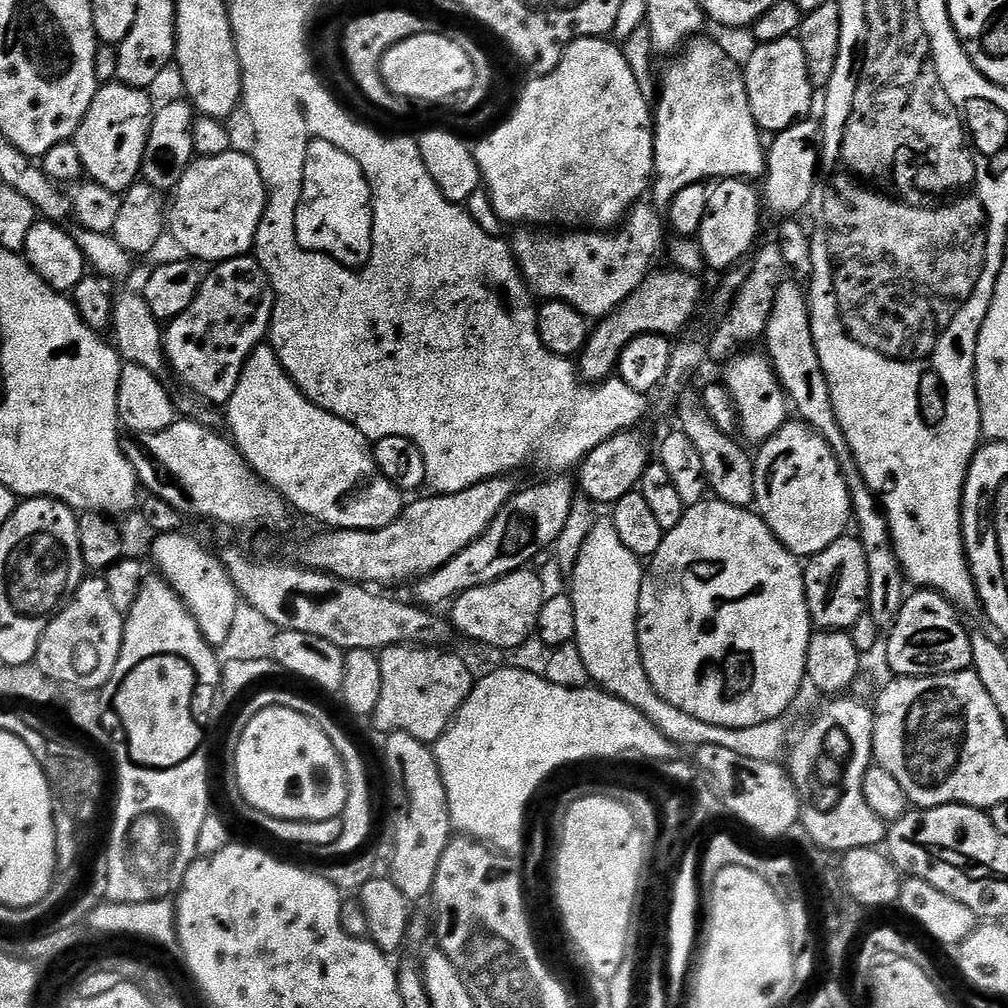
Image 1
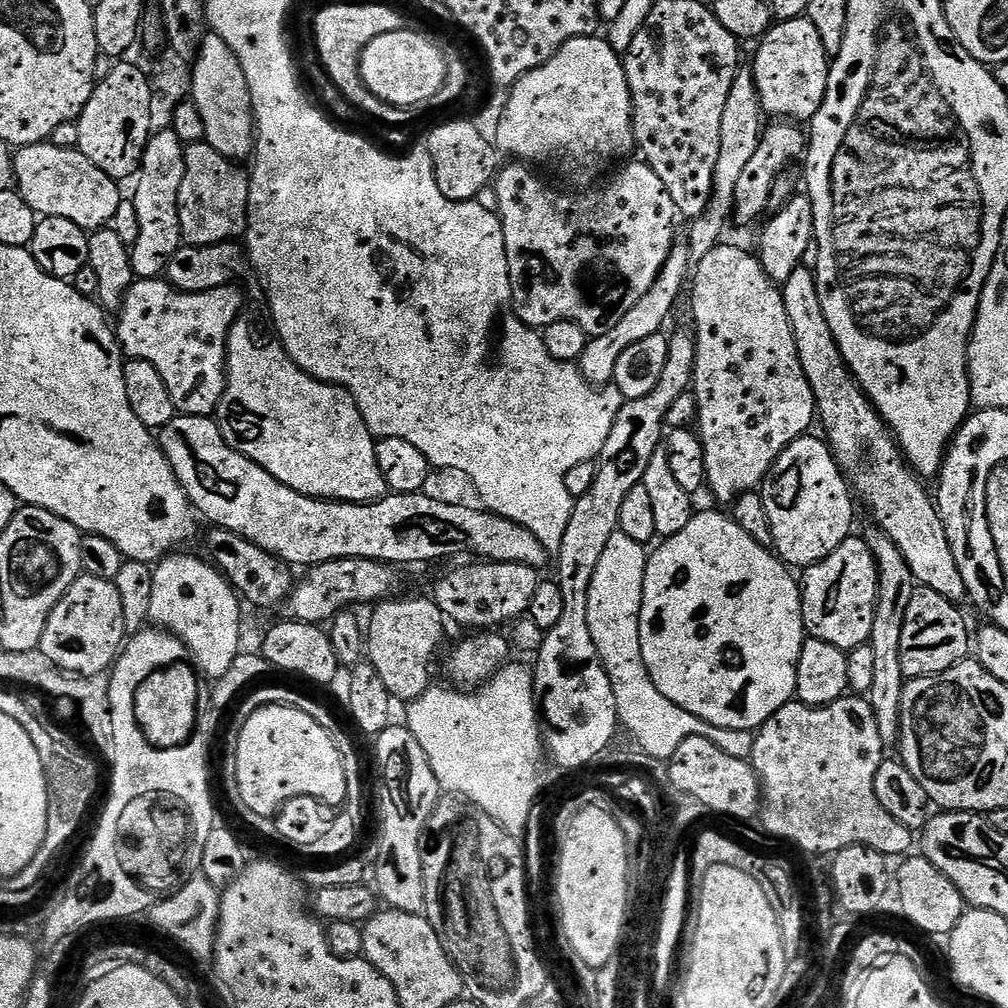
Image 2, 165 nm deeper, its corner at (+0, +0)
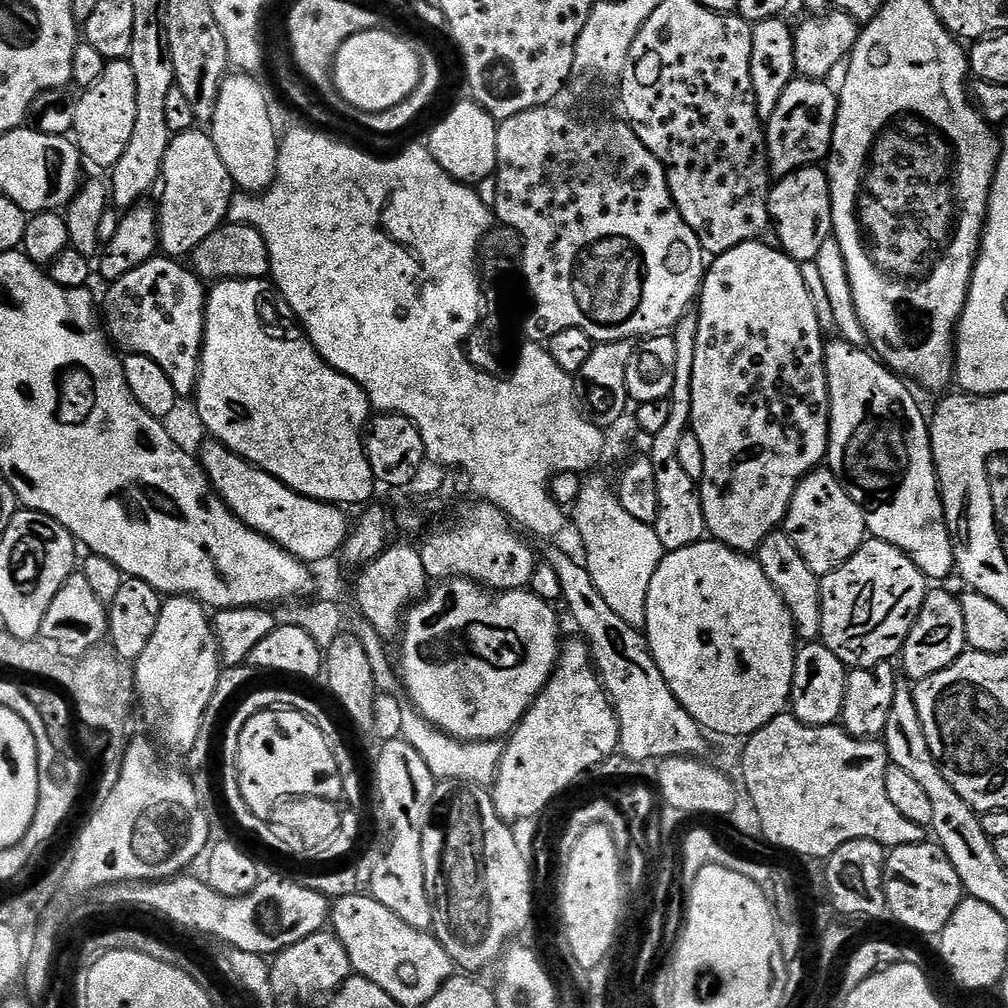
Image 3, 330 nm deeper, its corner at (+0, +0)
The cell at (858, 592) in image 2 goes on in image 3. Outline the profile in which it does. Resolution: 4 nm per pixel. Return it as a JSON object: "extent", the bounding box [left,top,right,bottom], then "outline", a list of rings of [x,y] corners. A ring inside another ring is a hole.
{"extent":[820,538,930,669],"outline":[[[871,538],[865,542],[842,566],[827,572],[820,577],[820,597],[822,598],[822,630],[820,640],[849,669],[873,668],[886,664],[903,653],[904,643],[922,610],[922,602],[928,597],[930,581],[928,577],[914,566],[910,557],[898,550],[898,546],[890,546],[890,542],[882,542]]]}

